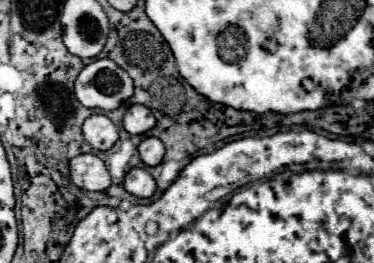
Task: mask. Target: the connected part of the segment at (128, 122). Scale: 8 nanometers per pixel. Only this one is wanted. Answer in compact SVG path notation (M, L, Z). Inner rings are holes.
M140 104L128 106L128 110L124 114L124 128L130 134L146 134L154 126L156 126L156 118L150 108L140 106Z

